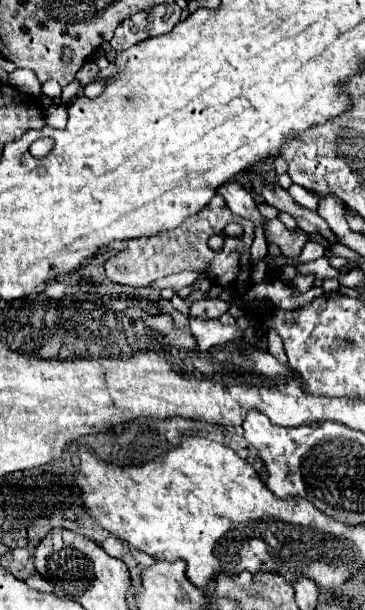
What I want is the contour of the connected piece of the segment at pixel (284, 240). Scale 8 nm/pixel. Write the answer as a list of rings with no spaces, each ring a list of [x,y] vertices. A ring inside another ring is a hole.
[[[278,218],[274,222],[270,222],[270,226],[266,228],[266,238],[270,242],[274,242],[282,250],[282,254],[300,254],[302,246],[308,240],[304,230],[300,230],[300,228],[288,230],[284,226],[284,222],[278,220]]]

